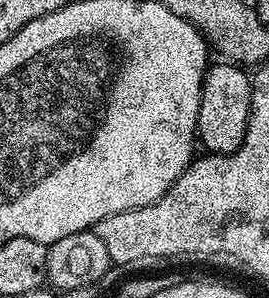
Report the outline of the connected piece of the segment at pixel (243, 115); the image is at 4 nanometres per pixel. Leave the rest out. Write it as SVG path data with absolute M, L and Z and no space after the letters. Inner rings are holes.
M217 63L210 64L209 68L205 71L205 78L201 84L201 98L199 99L199 119L197 120L197 141L200 144L206 145L206 150L209 153L234 153L242 143L245 141L245 136L247 135L247 123L249 122L249 112L251 111L251 95L253 94L253 87L251 84L250 74L245 74L244 68L238 67L233 63L221 63L225 65L217 65Z

